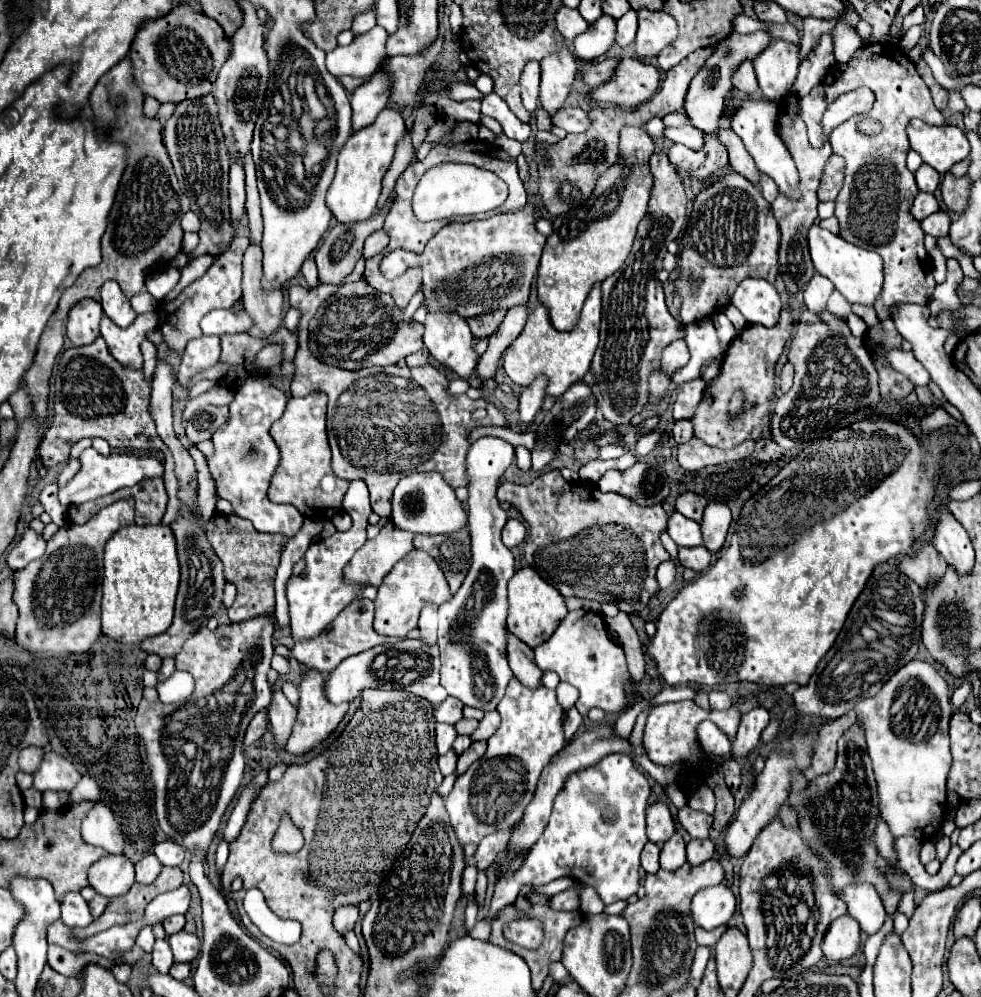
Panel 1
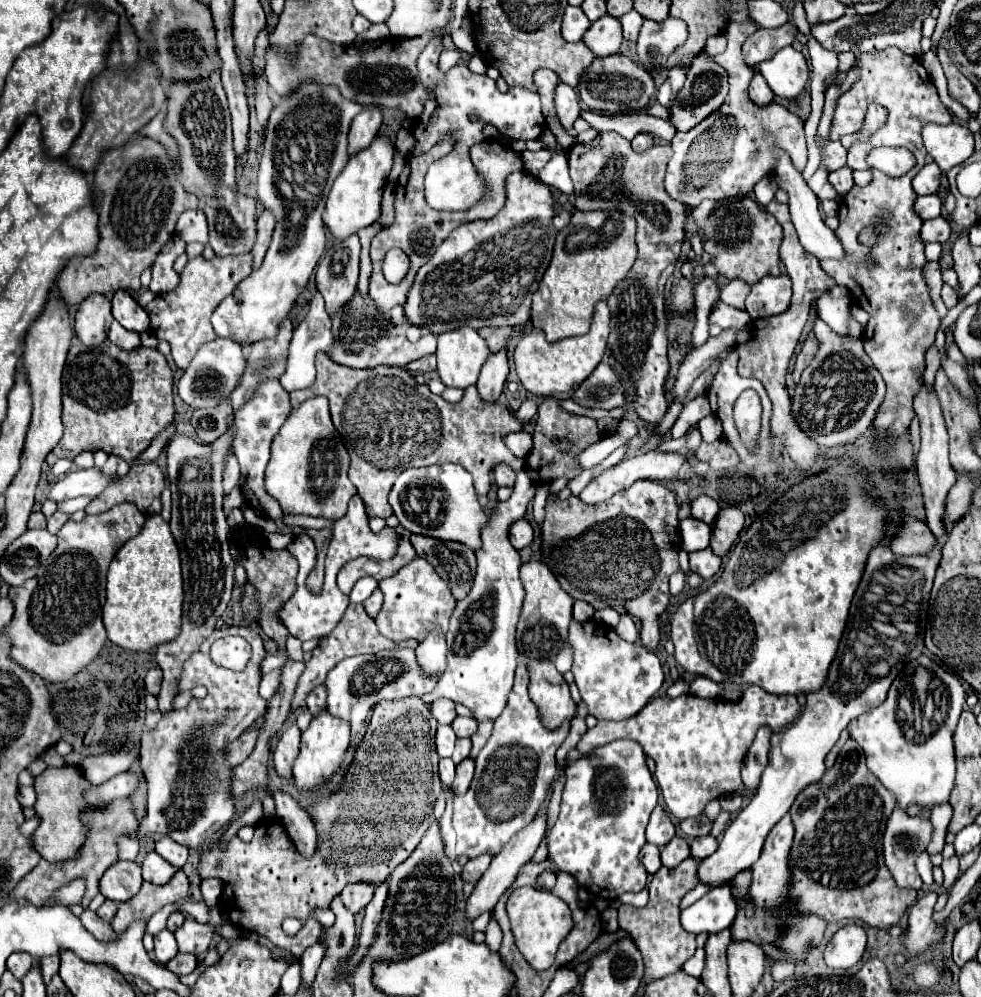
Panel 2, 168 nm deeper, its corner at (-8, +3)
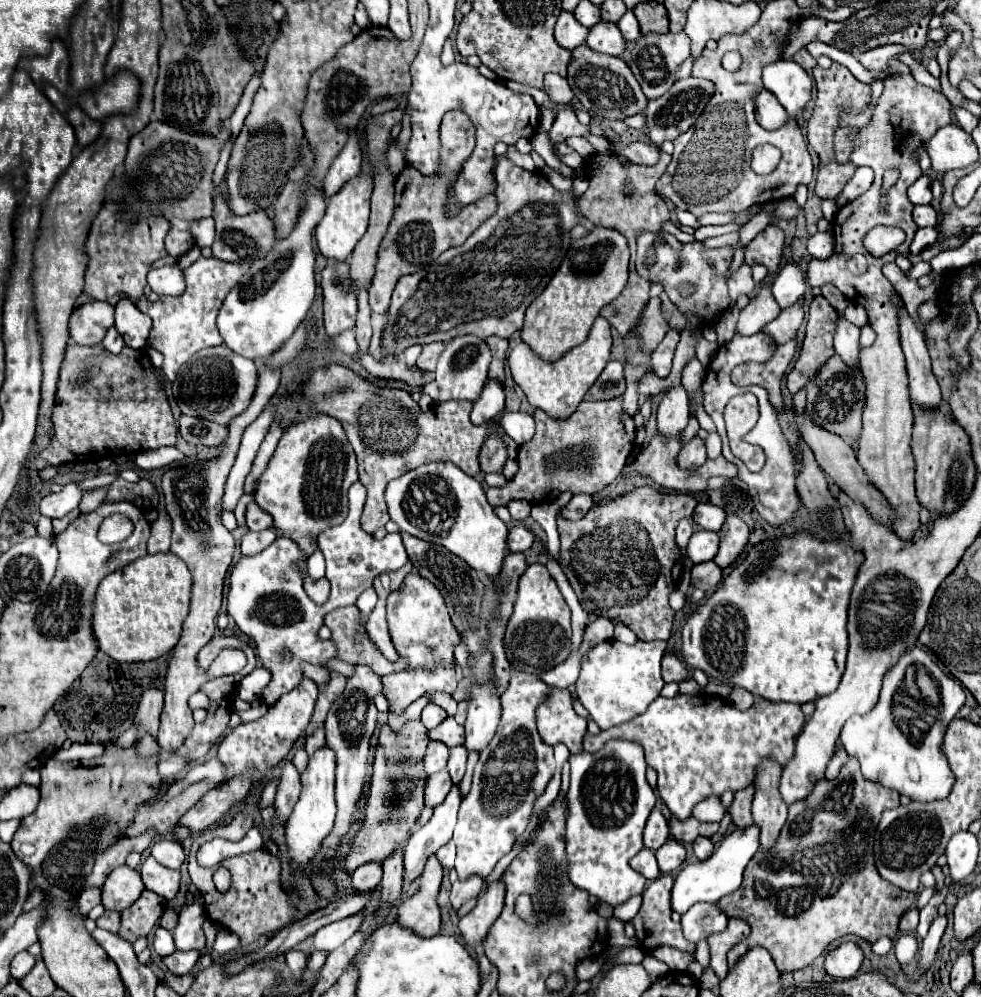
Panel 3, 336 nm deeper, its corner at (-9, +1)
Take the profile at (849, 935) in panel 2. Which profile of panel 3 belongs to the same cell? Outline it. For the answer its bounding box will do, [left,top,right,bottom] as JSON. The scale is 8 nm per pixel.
[825,943,863,981]

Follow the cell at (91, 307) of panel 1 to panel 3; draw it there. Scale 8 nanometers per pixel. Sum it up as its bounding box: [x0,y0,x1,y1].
[69,301,113,345]

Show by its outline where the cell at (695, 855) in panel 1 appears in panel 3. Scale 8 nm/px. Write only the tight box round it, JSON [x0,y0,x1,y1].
[693,837,715,861]

